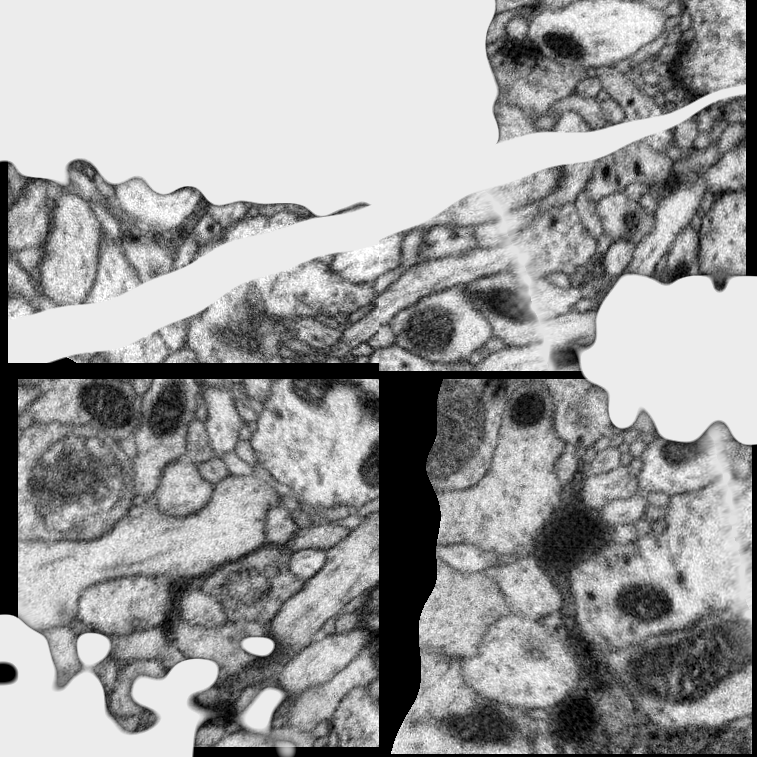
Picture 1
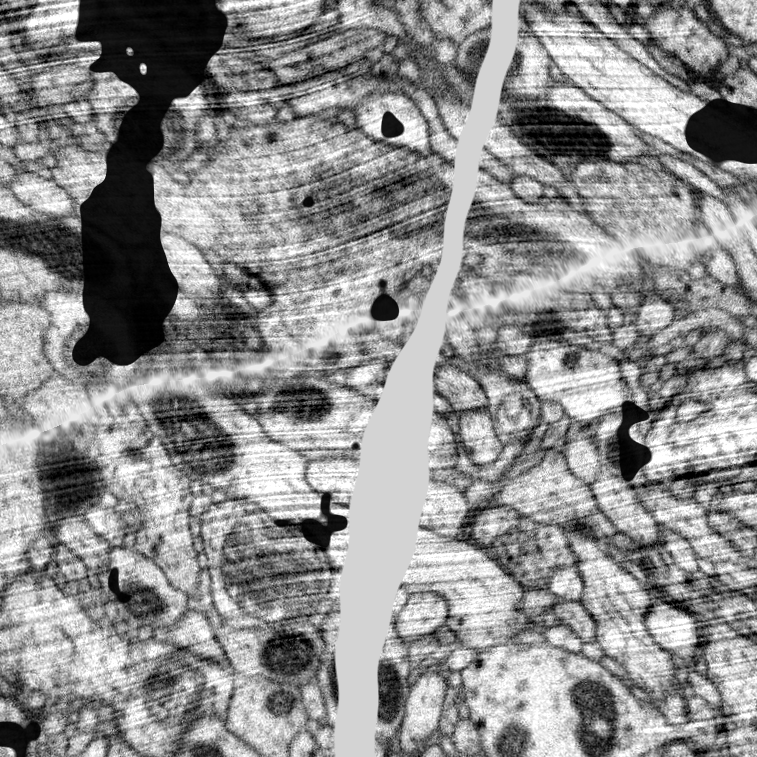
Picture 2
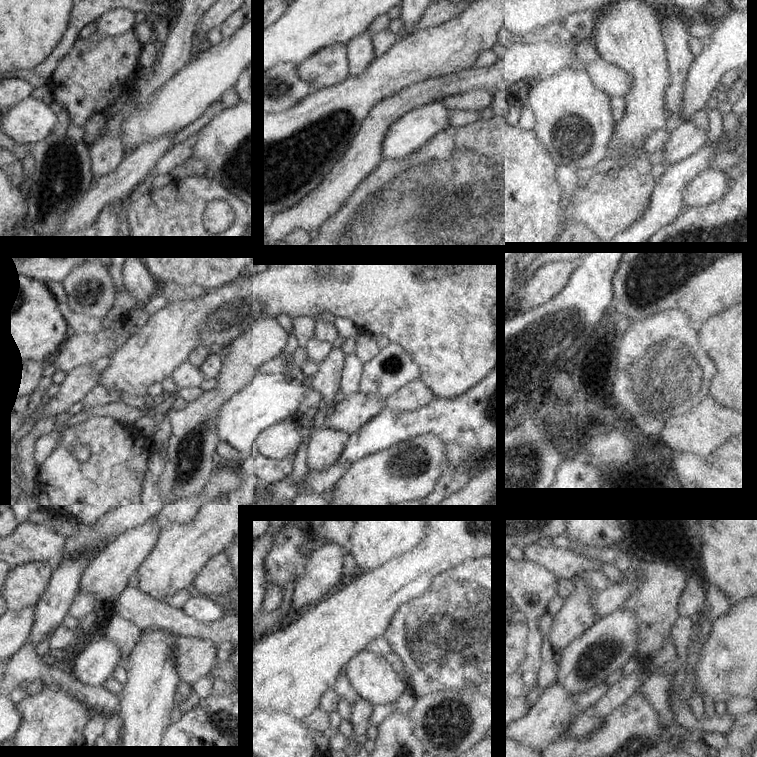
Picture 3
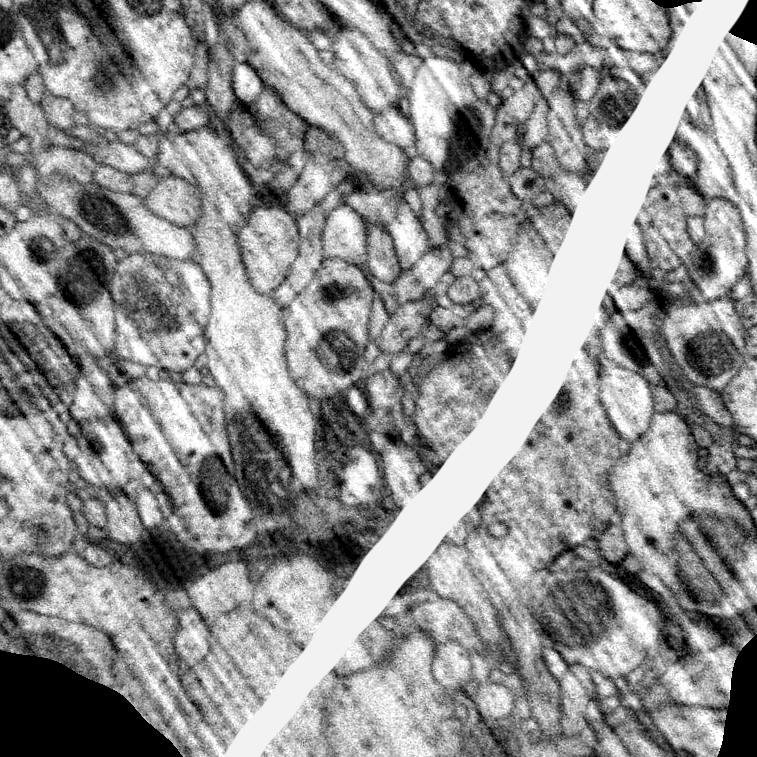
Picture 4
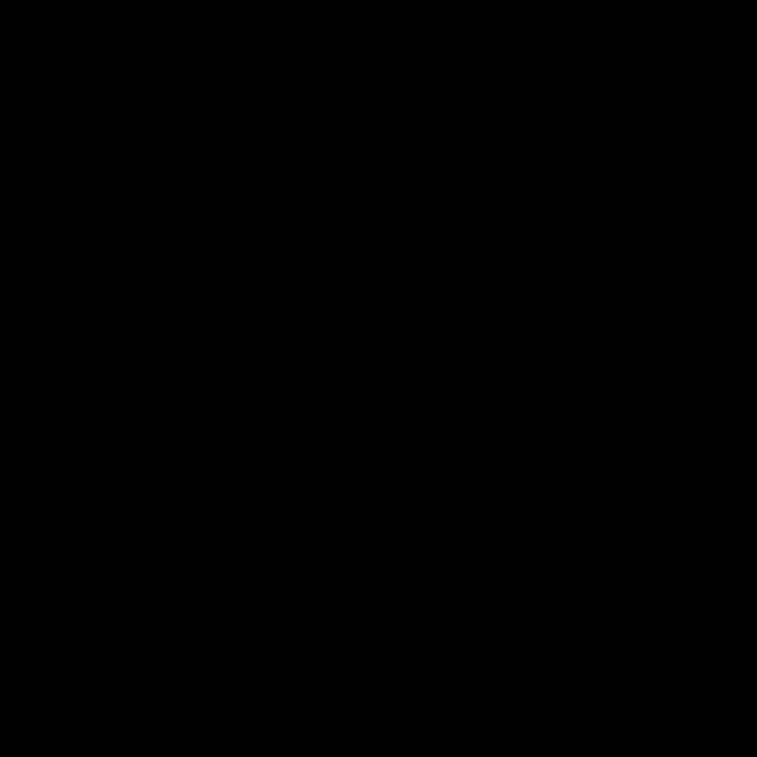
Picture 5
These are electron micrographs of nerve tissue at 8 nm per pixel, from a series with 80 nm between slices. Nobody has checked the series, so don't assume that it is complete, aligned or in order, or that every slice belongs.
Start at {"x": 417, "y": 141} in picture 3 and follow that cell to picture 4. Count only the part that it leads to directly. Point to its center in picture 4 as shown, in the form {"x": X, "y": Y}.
{"x": 627, "y": 397}

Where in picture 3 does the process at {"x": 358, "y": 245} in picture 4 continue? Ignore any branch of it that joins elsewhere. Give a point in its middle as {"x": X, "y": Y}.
{"x": 326, "y": 446}

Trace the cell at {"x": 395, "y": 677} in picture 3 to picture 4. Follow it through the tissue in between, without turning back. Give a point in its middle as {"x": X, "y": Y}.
{"x": 174, "y": 200}

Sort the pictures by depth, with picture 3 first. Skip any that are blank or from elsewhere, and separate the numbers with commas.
3, 2, 1, 4

